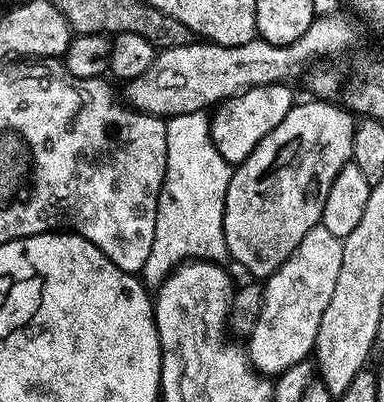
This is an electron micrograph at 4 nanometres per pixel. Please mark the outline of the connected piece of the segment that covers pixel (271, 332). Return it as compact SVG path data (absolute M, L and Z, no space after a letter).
M321 225L308 229L288 261L265 280L259 319L248 338L248 354L255 371L277 377L313 352L320 319L335 292L344 254L342 242Z

